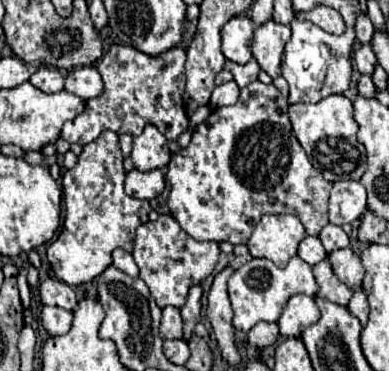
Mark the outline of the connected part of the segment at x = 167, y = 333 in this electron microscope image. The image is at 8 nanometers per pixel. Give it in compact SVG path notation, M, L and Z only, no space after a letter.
M165 307L161 319L161 337L163 339L181 339L181 311L177 307Z

